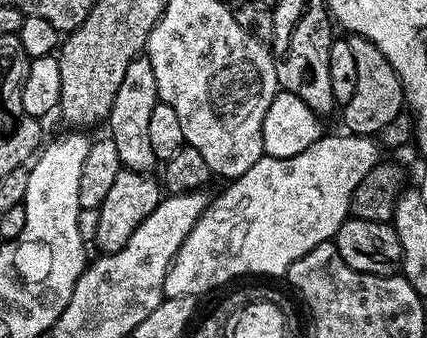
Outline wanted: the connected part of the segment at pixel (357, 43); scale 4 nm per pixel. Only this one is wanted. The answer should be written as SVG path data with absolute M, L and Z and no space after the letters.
M350 34L351 54L355 57L356 84L351 101L343 105L345 111L344 130L350 135L367 135L377 137L385 125L399 116L406 106L405 90L401 84L399 73L391 69L391 61L383 57L379 45L367 41L362 35Z

